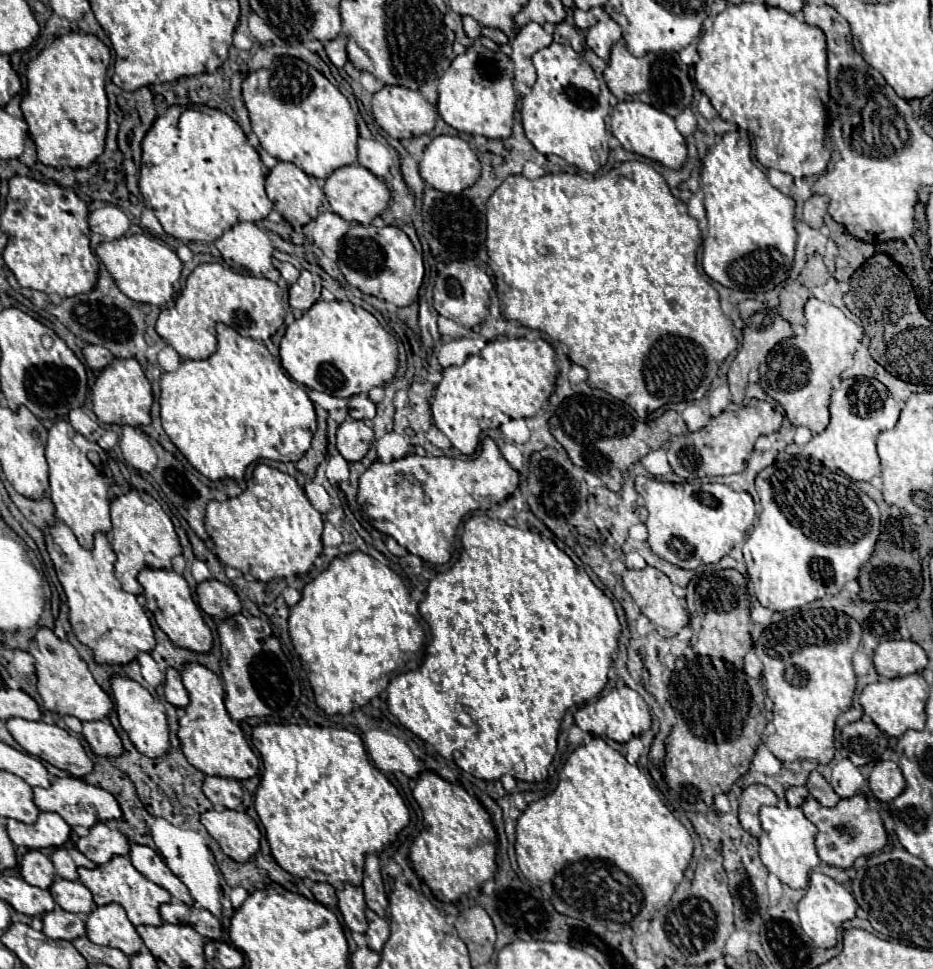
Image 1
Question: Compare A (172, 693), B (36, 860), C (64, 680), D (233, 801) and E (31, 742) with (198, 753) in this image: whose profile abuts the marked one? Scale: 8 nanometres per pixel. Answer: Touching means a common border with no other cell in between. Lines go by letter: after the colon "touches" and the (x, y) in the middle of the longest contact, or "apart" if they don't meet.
A: touches (184, 688)
B: apart
C: apart
D: touches (223, 778)
E: apart

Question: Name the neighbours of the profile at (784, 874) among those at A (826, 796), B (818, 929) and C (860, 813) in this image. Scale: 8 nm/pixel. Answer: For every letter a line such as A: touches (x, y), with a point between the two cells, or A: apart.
A: apart
B: touches (809, 878)
C: touches (816, 833)

